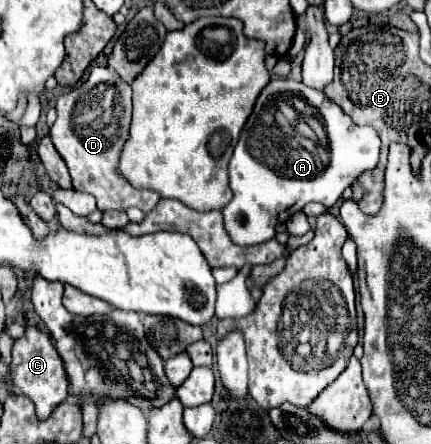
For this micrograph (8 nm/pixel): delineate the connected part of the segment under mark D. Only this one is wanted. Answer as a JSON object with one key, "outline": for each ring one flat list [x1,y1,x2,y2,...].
{"outline":[[93,67,89,79,85,83,81,83,79,87,75,87,73,91,63,93,57,99,55,107,57,107,57,121,53,123,49,135,51,135,55,149,59,151,59,155,65,159,65,163,69,167,69,173,73,179,73,189,93,195,97,199,97,207,101,211,107,211,107,209,125,211,129,207,139,207,143,213,149,213,155,207,155,203,159,201,159,195,155,191,131,187,115,171,121,147,125,145,125,139,129,137,129,133,127,133,129,119,131,119,131,87,129,87,129,83,125,83,115,71,111,73,107,67]]}

